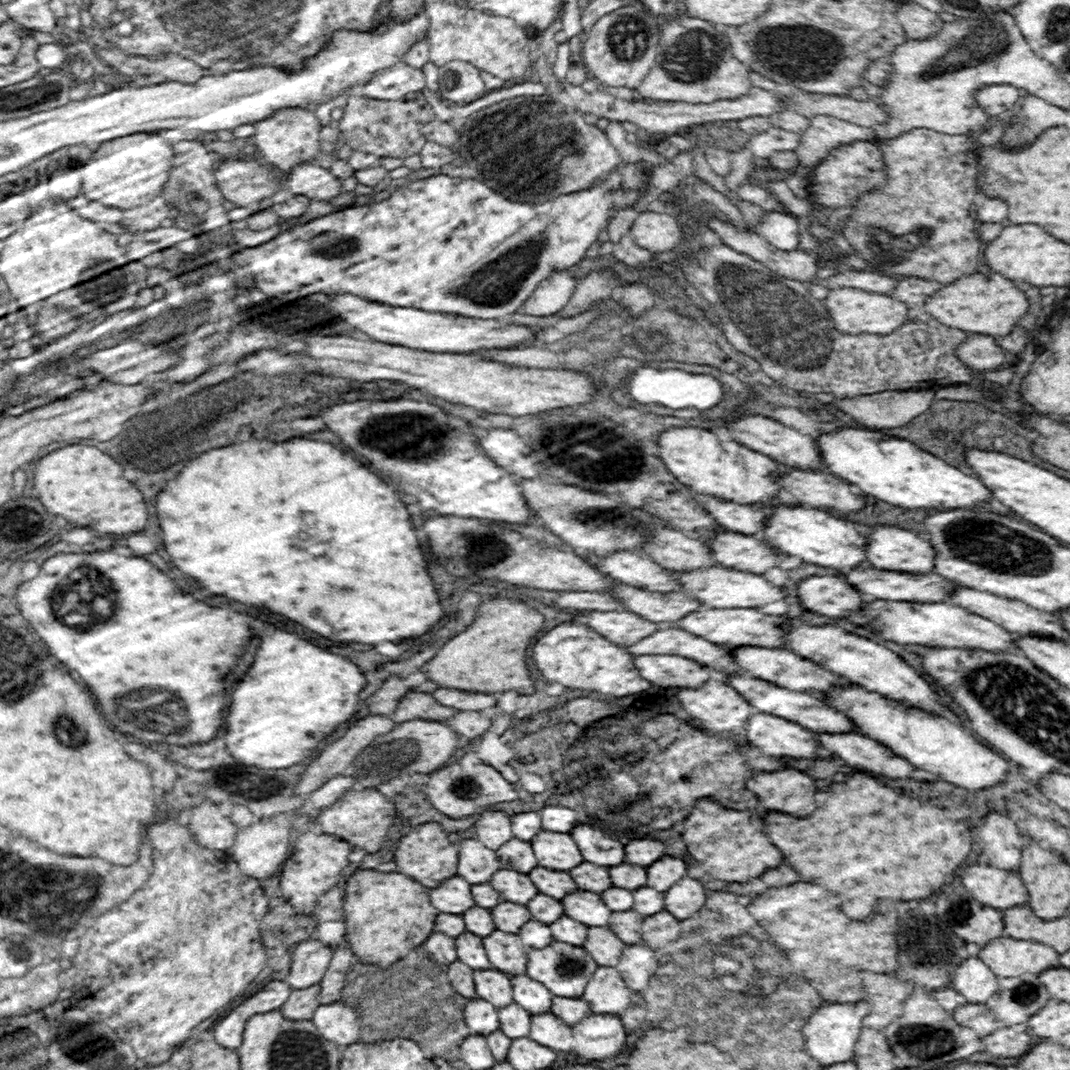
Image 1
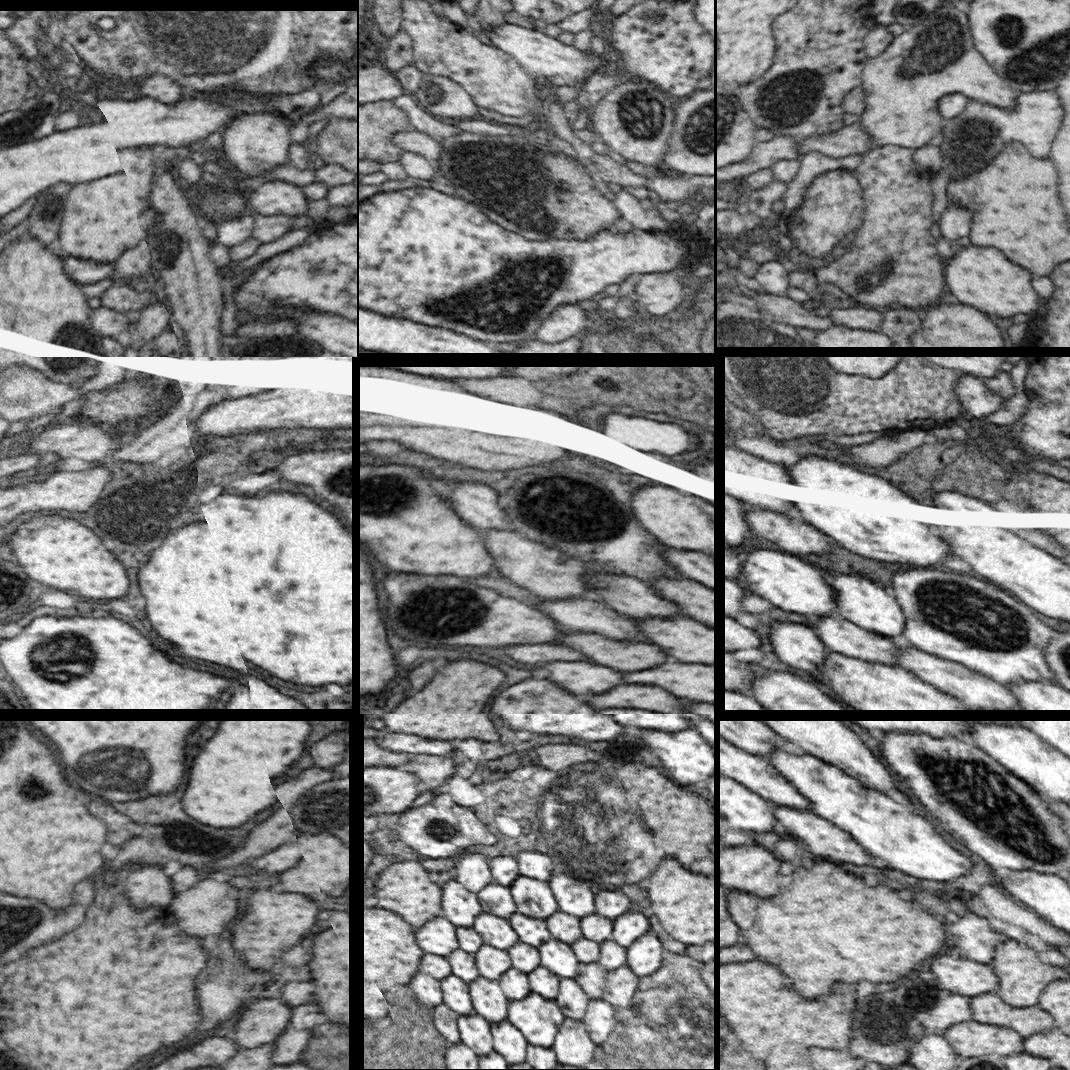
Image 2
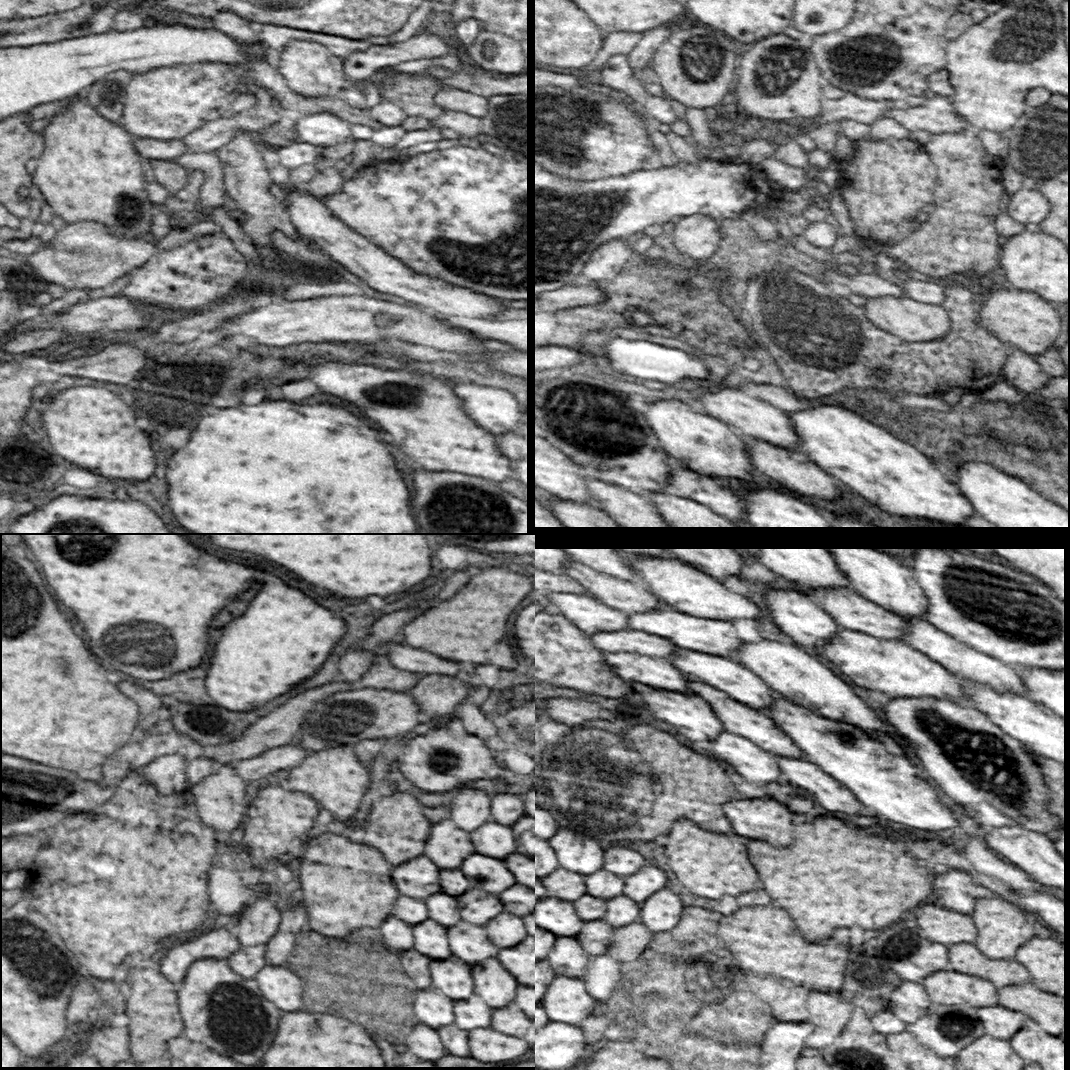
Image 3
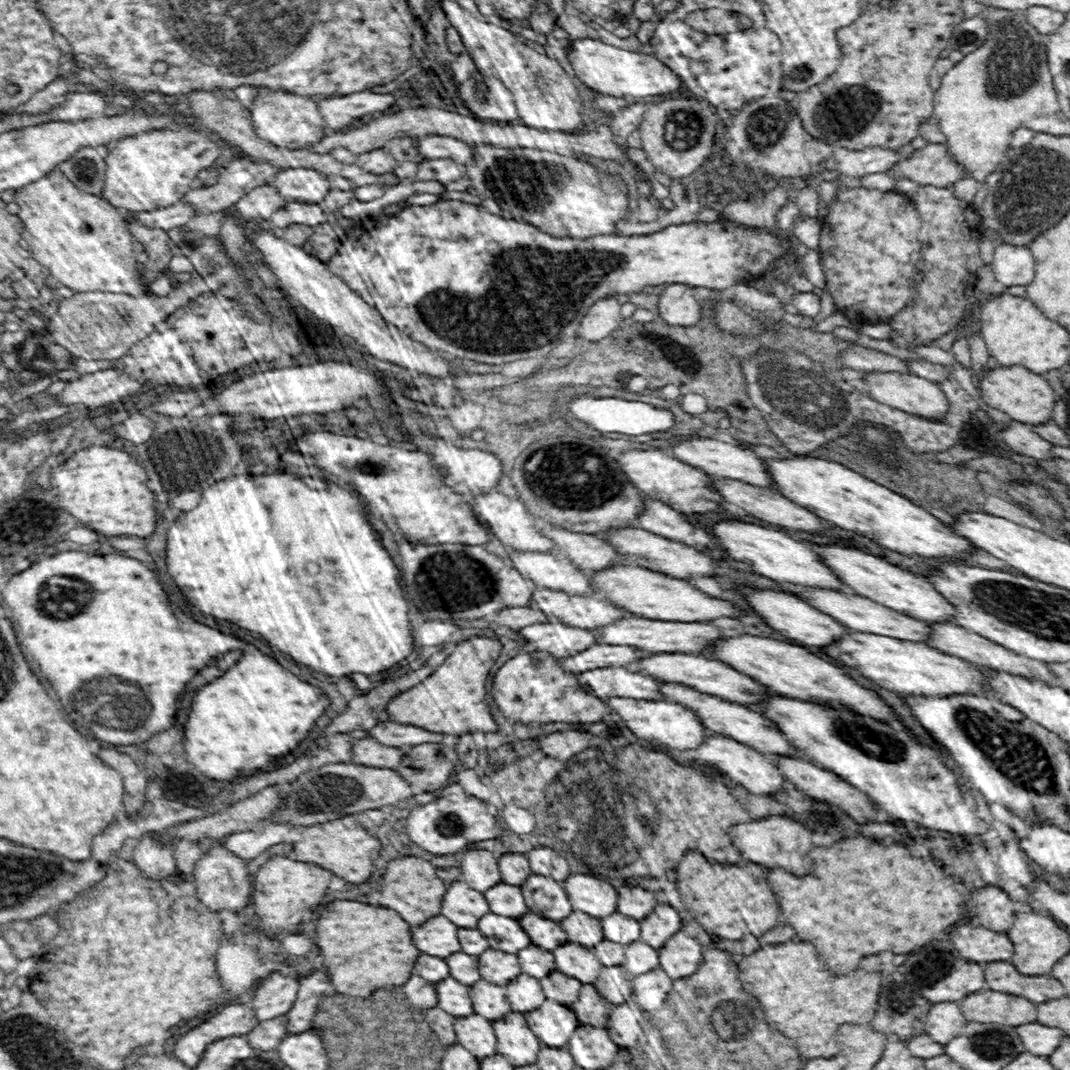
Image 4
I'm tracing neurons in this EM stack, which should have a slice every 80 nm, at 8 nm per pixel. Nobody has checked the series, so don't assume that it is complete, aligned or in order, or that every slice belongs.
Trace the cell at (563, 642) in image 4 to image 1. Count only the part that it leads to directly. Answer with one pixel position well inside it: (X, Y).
(622, 627)

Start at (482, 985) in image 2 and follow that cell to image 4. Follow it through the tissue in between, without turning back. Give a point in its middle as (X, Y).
(491, 1002)

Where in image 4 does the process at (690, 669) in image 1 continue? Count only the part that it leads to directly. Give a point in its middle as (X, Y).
(607, 682)

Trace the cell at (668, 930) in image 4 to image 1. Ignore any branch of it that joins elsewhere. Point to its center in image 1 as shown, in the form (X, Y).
(661, 877)

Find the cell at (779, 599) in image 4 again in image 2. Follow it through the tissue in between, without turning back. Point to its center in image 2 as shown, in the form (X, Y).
(797, 645)

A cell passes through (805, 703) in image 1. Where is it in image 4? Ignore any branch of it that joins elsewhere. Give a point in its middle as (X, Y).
(748, 725)

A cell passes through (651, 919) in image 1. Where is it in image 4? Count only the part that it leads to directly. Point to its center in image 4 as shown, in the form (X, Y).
(649, 991)

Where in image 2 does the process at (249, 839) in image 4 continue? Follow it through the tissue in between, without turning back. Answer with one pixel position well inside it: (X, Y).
(279, 860)

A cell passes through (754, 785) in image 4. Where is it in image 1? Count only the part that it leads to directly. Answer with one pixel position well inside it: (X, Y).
(777, 737)

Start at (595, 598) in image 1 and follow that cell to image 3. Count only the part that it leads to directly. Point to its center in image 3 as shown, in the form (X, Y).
(550, 583)

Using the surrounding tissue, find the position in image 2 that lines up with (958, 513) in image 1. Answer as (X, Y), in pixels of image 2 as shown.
(934, 576)

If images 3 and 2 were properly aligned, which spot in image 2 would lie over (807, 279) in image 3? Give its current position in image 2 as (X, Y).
(766, 324)

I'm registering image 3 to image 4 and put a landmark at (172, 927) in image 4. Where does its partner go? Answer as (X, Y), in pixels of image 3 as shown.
(169, 847)

